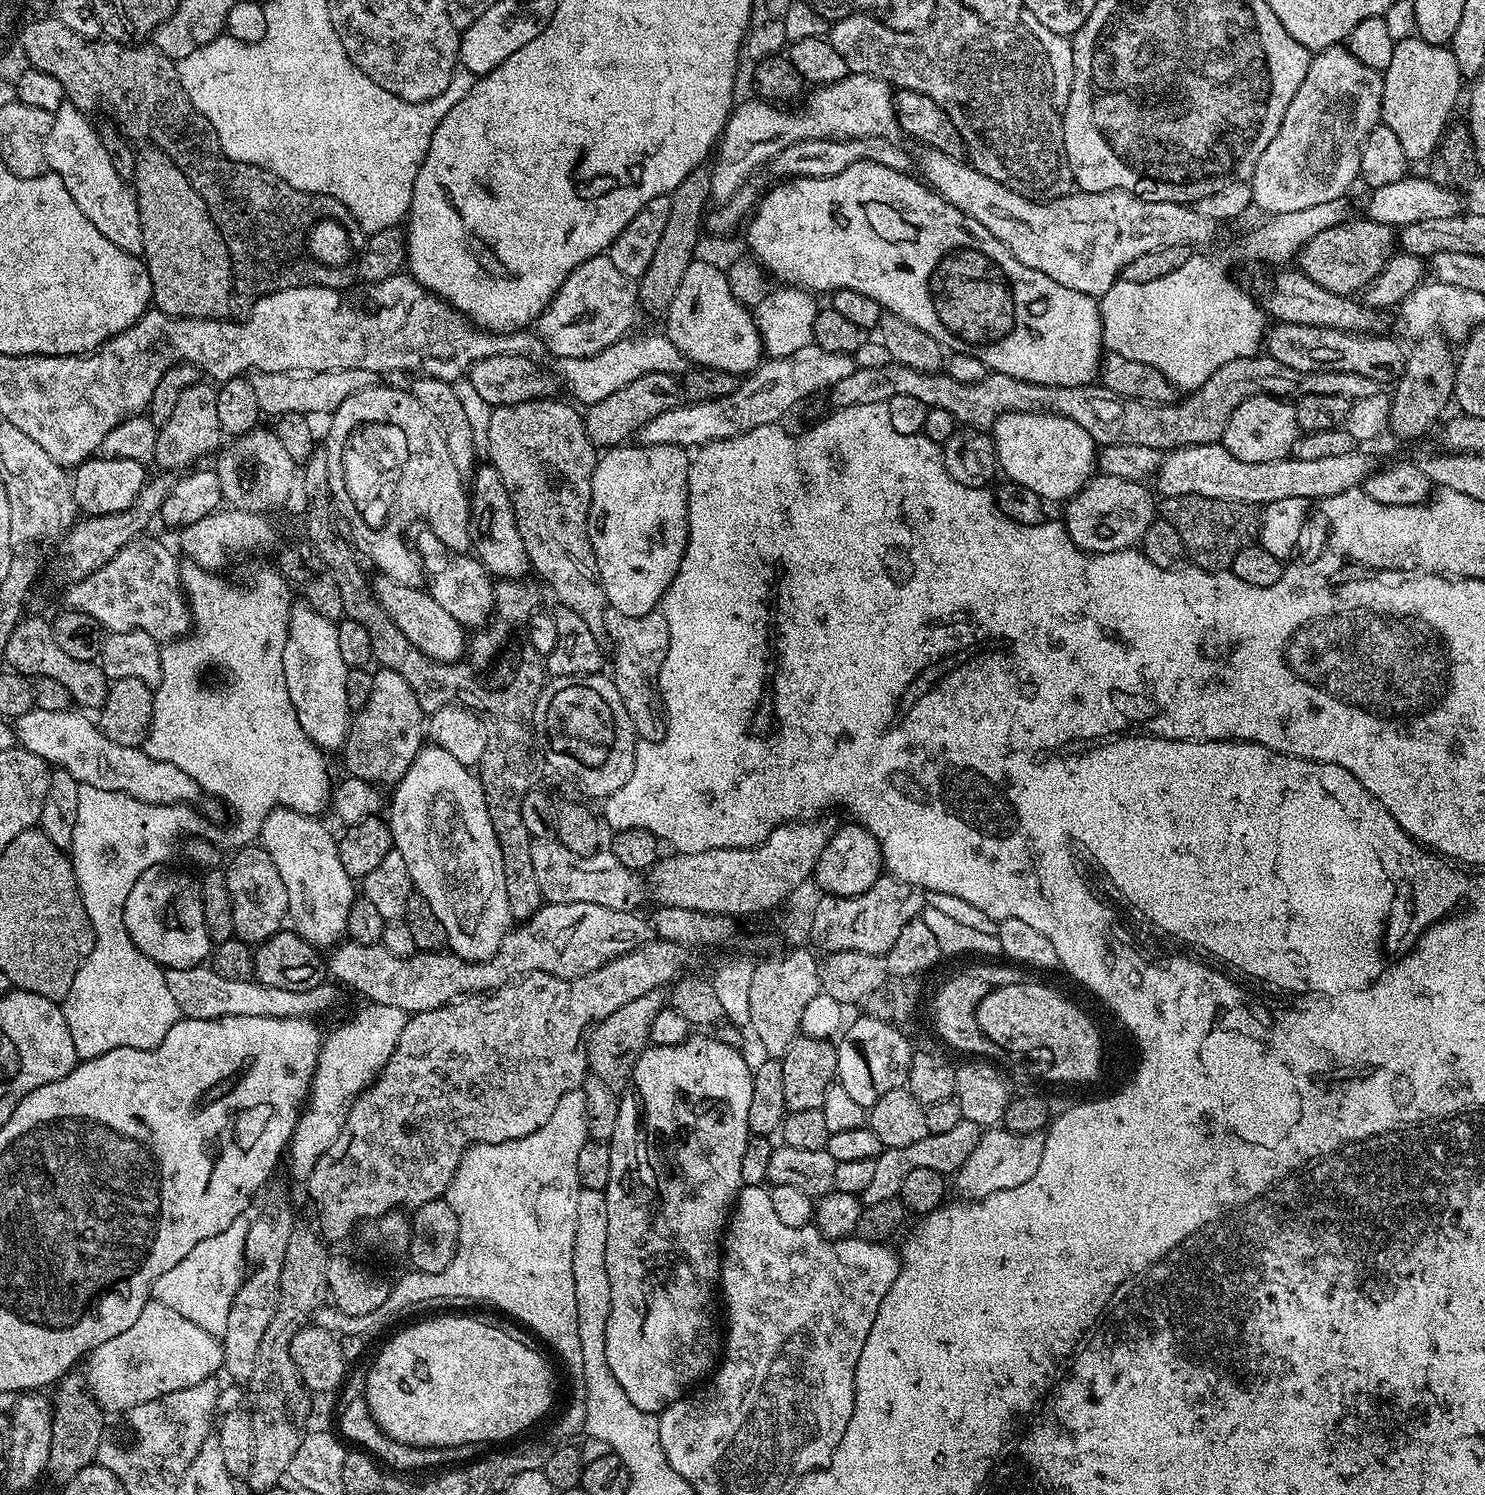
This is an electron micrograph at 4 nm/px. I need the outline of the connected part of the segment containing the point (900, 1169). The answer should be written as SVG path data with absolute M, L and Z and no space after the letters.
M963 1119L946 1134L934 1134L929 1132L926 1138L919 1142L913 1142L910 1146L898 1146L897 1148L885 1148L874 1160L874 1175L866 1190L860 1192L860 1203L877 1204L887 1200L897 1199L900 1195L900 1187L910 1170L938 1170L945 1174L954 1174L974 1154L974 1146L978 1146L982 1135L981 1125Z

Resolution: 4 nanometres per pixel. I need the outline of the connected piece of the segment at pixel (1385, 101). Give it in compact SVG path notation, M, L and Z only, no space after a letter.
M1419 36L1401 37L1390 58L1390 66L1383 69L1382 75L1381 121L1397 135L1409 161L1429 159L1451 121L1449 115L1464 83L1452 50L1445 45L1428 43Z

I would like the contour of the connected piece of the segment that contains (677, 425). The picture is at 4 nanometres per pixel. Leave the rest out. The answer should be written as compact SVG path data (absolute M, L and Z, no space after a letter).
M813 342L786 357L765 359L755 372L741 379L734 394L726 394L726 398L714 398L714 402L697 404L681 402L675 408L666 410L666 414L650 418L650 422L640 428L638 440L641 444L673 444L688 450L693 446L734 438L763 424L783 421L783 416L795 404L802 403L815 392L827 393L856 369L856 361L851 355L822 350Z

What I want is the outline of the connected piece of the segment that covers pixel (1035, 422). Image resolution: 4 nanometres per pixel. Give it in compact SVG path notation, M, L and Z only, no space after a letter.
M1007 412L992 423L996 463L1009 481L1034 490L1046 502L1067 502L1098 472L1098 445L1078 422L1053 412Z

